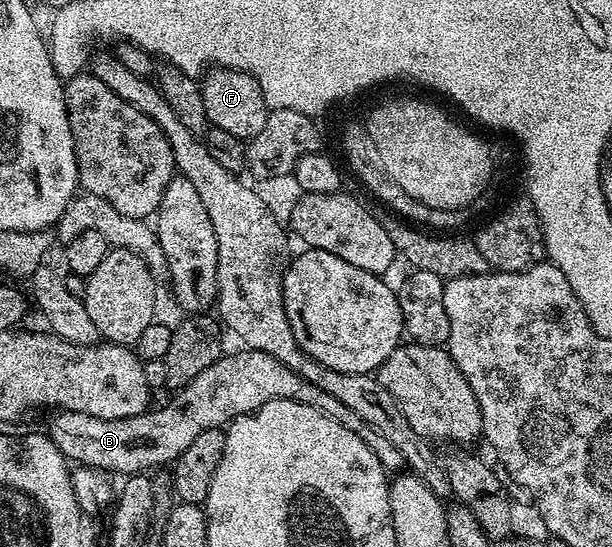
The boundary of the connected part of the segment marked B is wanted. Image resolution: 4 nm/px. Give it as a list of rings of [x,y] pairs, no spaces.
[[[253,349],[241,352],[243,353],[227,353],[221,356],[218,361],[188,380],[182,386],[184,389],[160,409],[152,408],[129,419],[97,419],[77,411],[55,411],[50,414],[51,422],[45,428],[46,436],[51,438],[68,462],[76,466],[102,469],[111,475],[143,475],[151,471],[147,469],[174,463],[185,451],[185,447],[189,447],[189,443],[193,443],[193,439],[201,435],[201,431],[226,426],[236,417],[254,413],[270,401],[289,399],[312,405],[322,413],[328,413],[333,420],[340,421],[349,431],[358,433],[377,455],[384,469],[394,471],[404,468],[405,464],[397,447],[393,447],[381,432],[367,425],[333,395],[313,386],[273,355]]]

